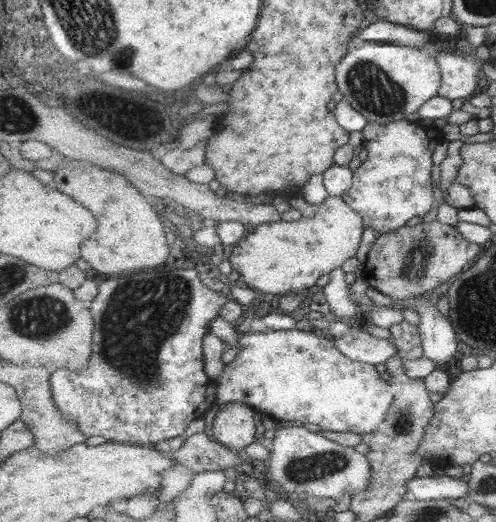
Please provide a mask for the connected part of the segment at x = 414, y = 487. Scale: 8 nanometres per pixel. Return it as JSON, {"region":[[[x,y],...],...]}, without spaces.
{"region":[[[449,476],[417,477],[407,483],[408,498],[417,501],[468,498],[469,485]]]}

